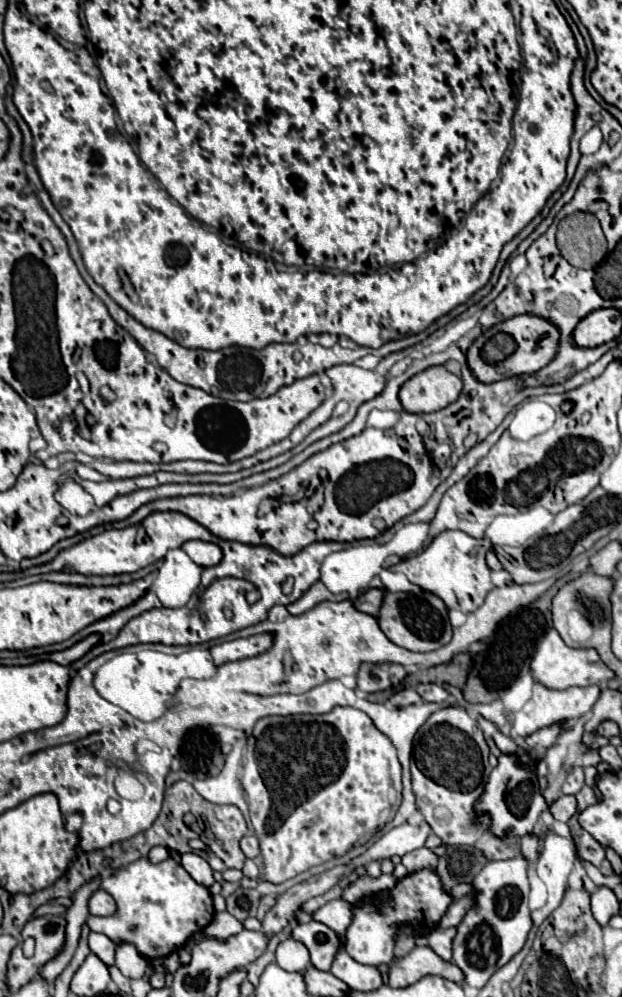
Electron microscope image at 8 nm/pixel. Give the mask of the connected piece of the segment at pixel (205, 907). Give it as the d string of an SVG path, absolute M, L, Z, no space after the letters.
M174 852L158 864L148 862L148 858L140 858L118 868L116 874L102 878L102 890L116 900L116 912L112 916L90 916L86 924L91 931L110 936L114 944L134 944L148 960L170 956L186 944L192 934L204 930L214 918L210 890L198 884L182 868L180 856Z

